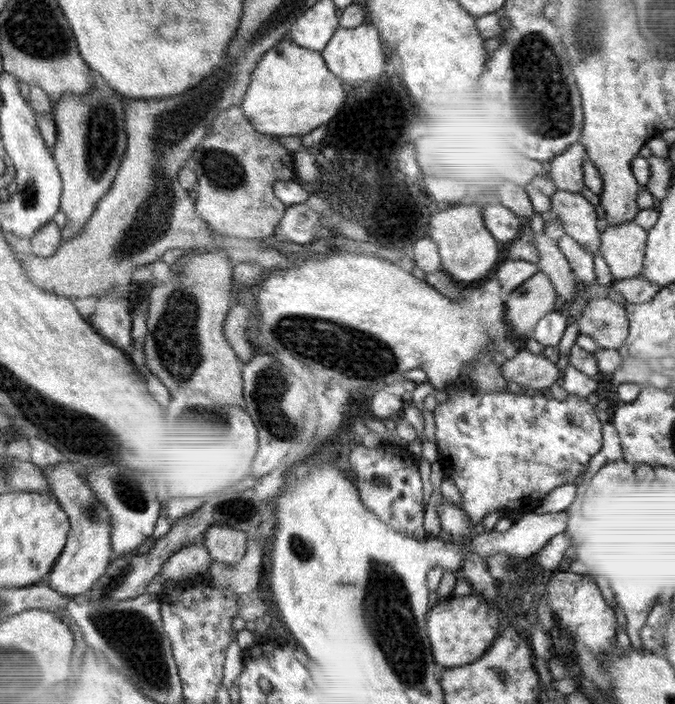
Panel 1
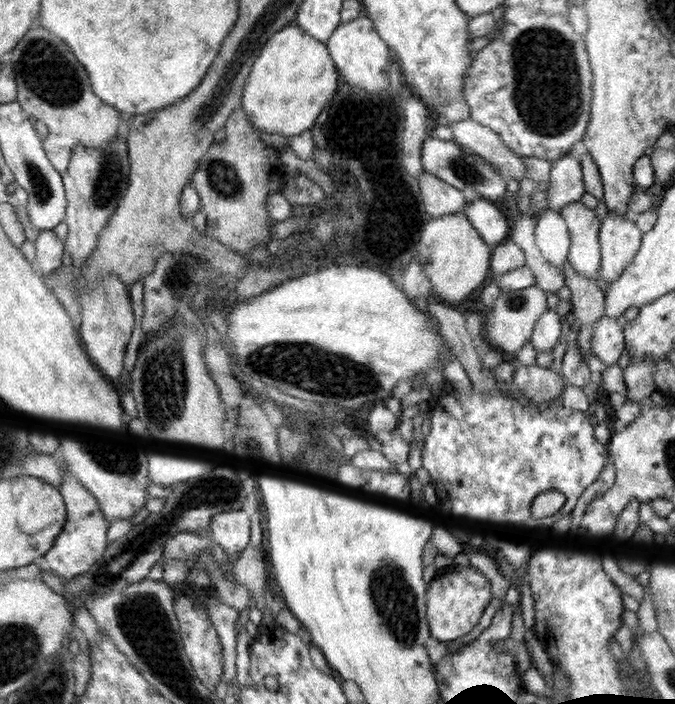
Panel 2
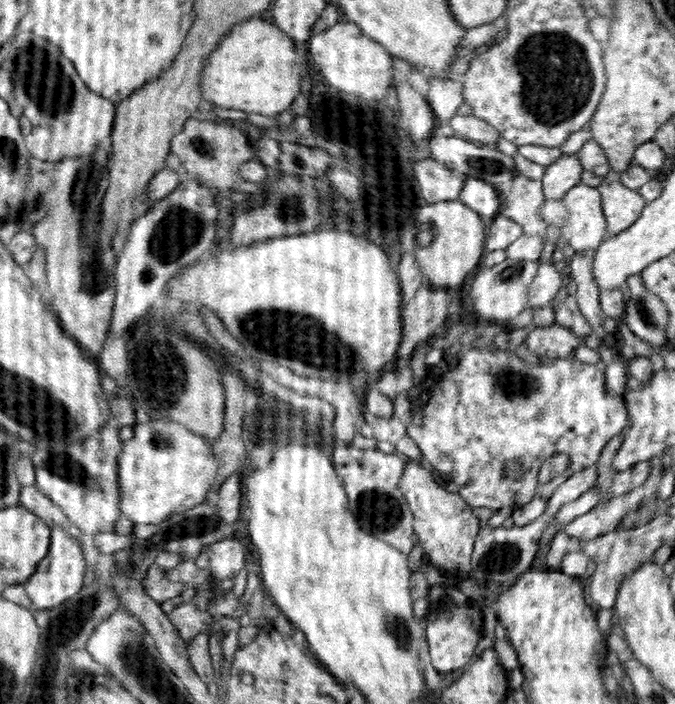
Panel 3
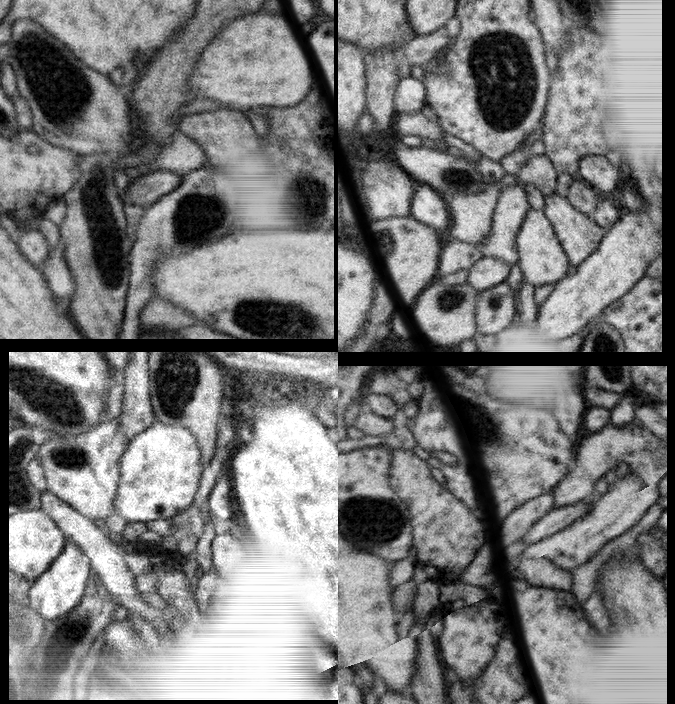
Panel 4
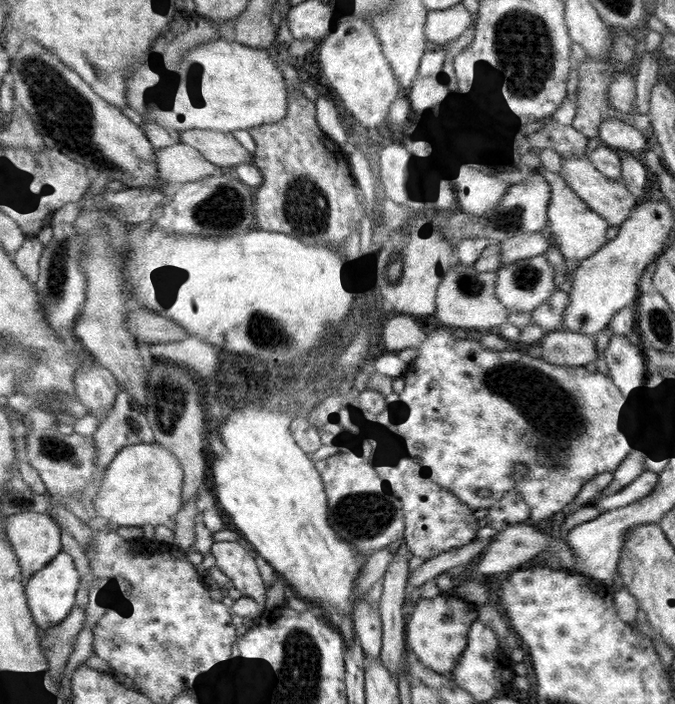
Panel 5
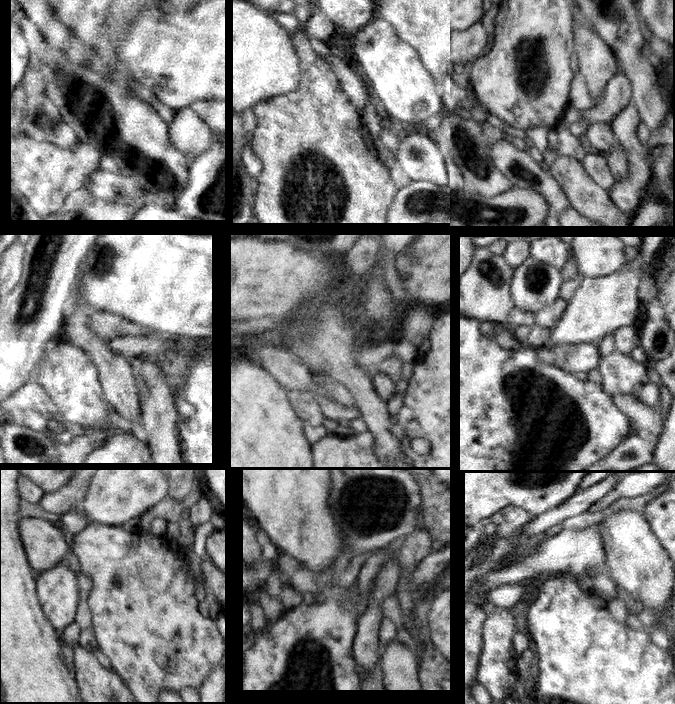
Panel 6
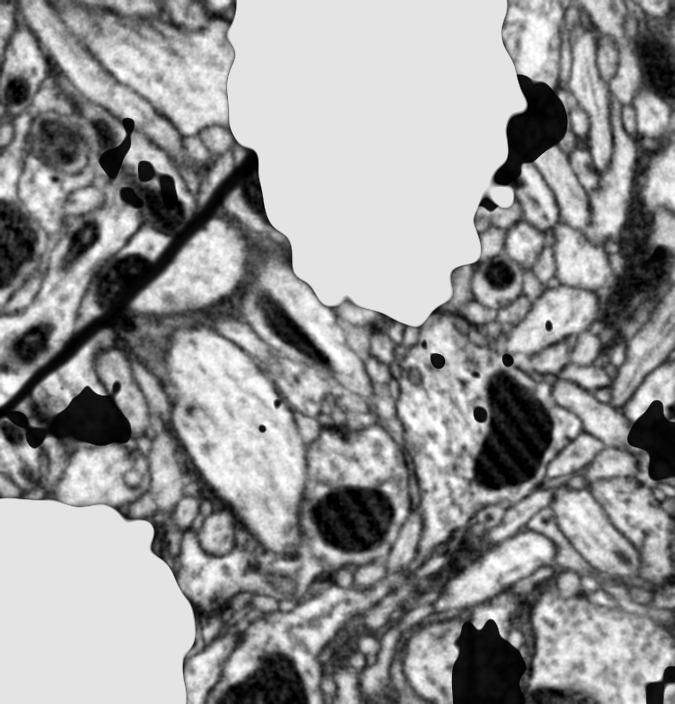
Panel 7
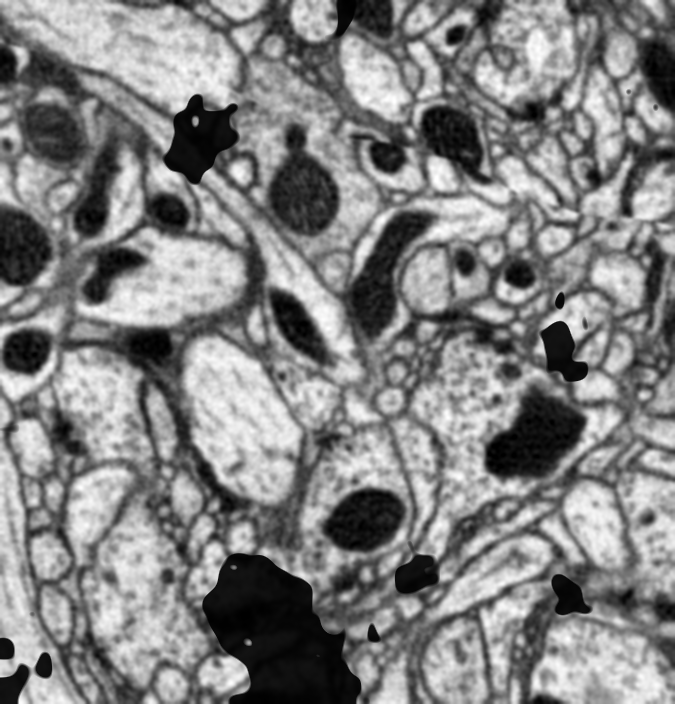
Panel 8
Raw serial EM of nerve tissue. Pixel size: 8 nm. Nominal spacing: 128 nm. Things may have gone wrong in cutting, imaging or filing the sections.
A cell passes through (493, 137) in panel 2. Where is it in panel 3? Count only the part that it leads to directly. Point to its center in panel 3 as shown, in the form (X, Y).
(469, 127)

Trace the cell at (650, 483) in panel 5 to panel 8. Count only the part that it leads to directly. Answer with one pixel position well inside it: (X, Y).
(674, 465)

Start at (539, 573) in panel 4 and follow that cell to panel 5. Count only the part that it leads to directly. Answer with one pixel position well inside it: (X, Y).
(516, 546)

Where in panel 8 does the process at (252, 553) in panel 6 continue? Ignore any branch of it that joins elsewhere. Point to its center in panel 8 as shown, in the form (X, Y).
(242, 537)

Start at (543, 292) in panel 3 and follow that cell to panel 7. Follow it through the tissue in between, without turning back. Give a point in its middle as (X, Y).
(500, 282)

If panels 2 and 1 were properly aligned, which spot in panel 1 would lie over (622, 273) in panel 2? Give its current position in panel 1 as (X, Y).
(625, 263)

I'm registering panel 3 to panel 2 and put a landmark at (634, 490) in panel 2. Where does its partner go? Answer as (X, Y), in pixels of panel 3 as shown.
(654, 447)

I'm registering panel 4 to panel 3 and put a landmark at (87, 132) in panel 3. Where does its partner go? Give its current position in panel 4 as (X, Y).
(93, 119)

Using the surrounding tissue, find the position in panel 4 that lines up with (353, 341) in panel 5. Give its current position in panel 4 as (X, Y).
(353, 329)

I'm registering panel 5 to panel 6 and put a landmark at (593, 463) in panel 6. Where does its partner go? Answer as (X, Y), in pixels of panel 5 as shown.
(605, 463)

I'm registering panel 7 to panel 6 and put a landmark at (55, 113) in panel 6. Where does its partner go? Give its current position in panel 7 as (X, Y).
(65, 134)

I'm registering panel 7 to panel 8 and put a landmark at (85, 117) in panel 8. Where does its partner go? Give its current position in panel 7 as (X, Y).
(94, 127)

